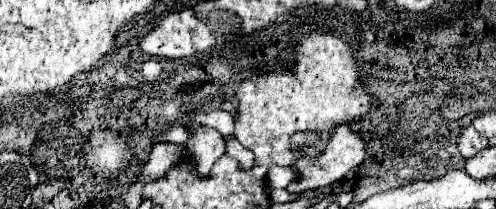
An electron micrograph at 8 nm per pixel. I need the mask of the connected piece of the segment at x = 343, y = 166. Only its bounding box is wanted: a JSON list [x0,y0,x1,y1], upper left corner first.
[286,126,366,192]

